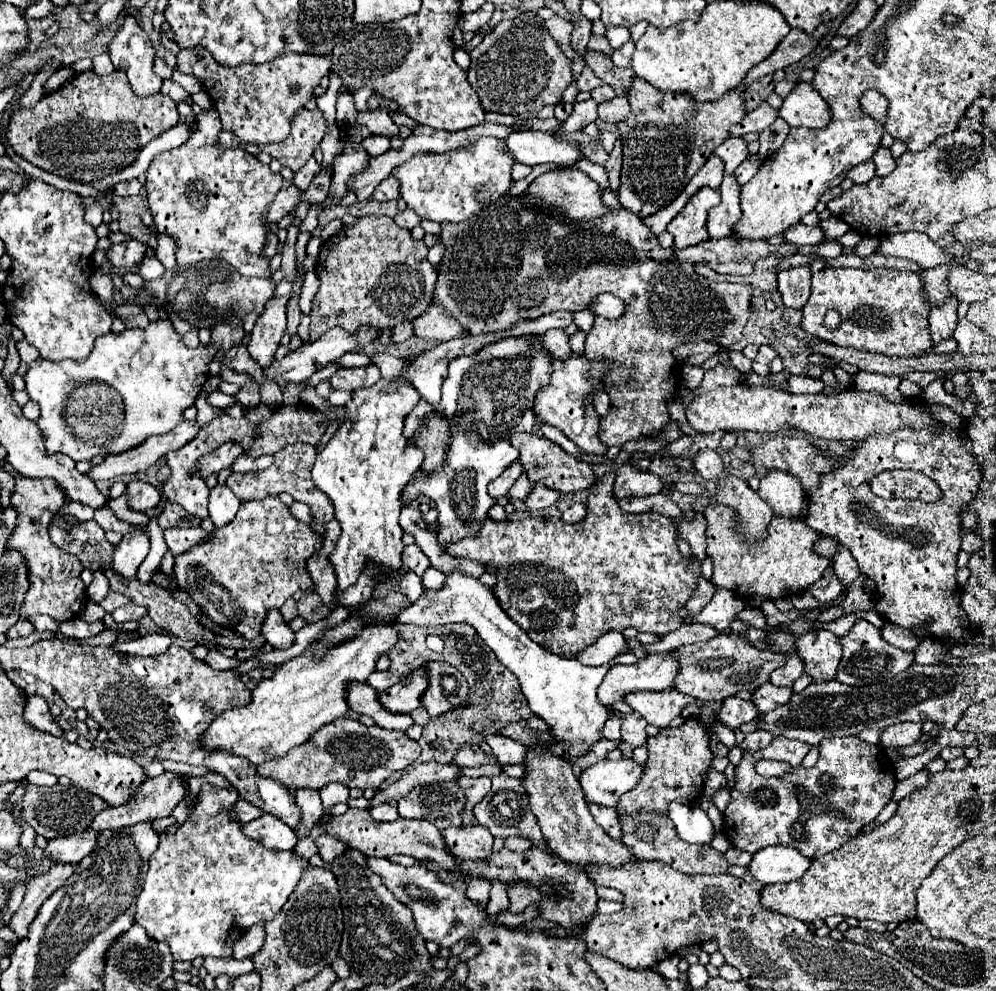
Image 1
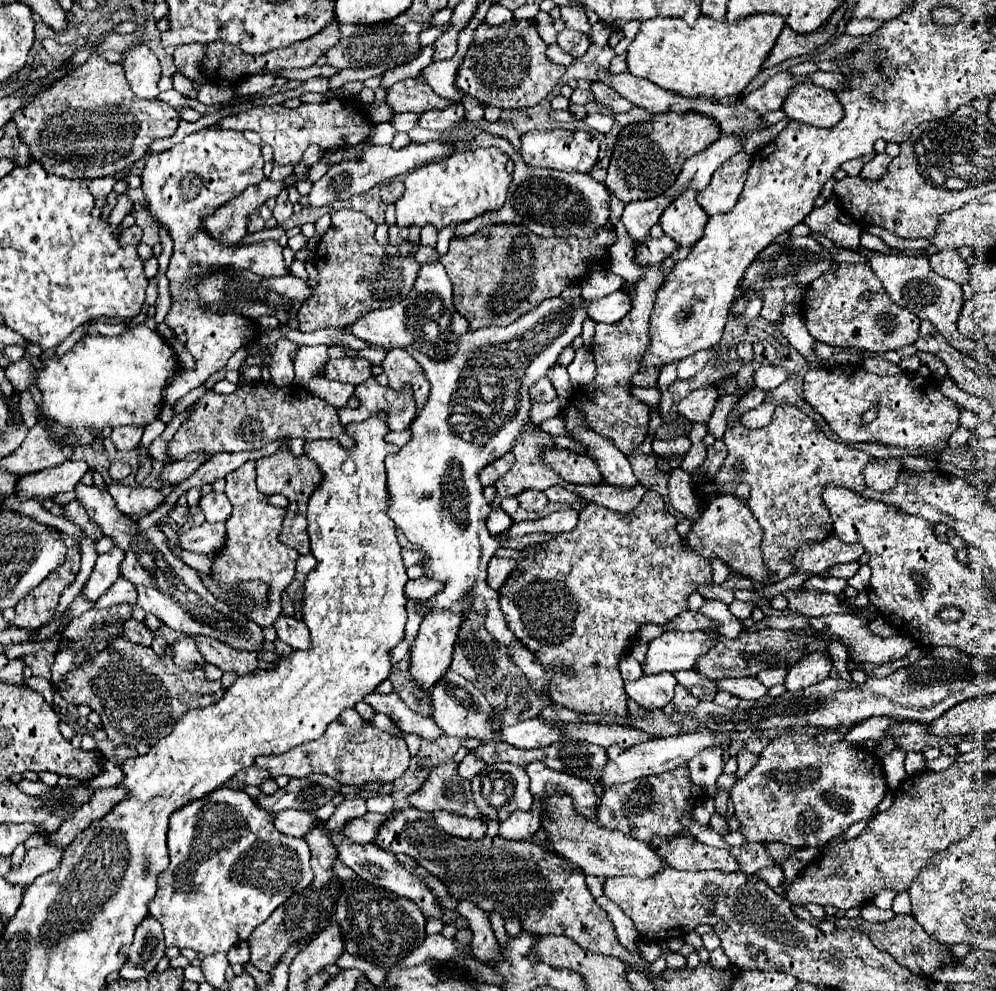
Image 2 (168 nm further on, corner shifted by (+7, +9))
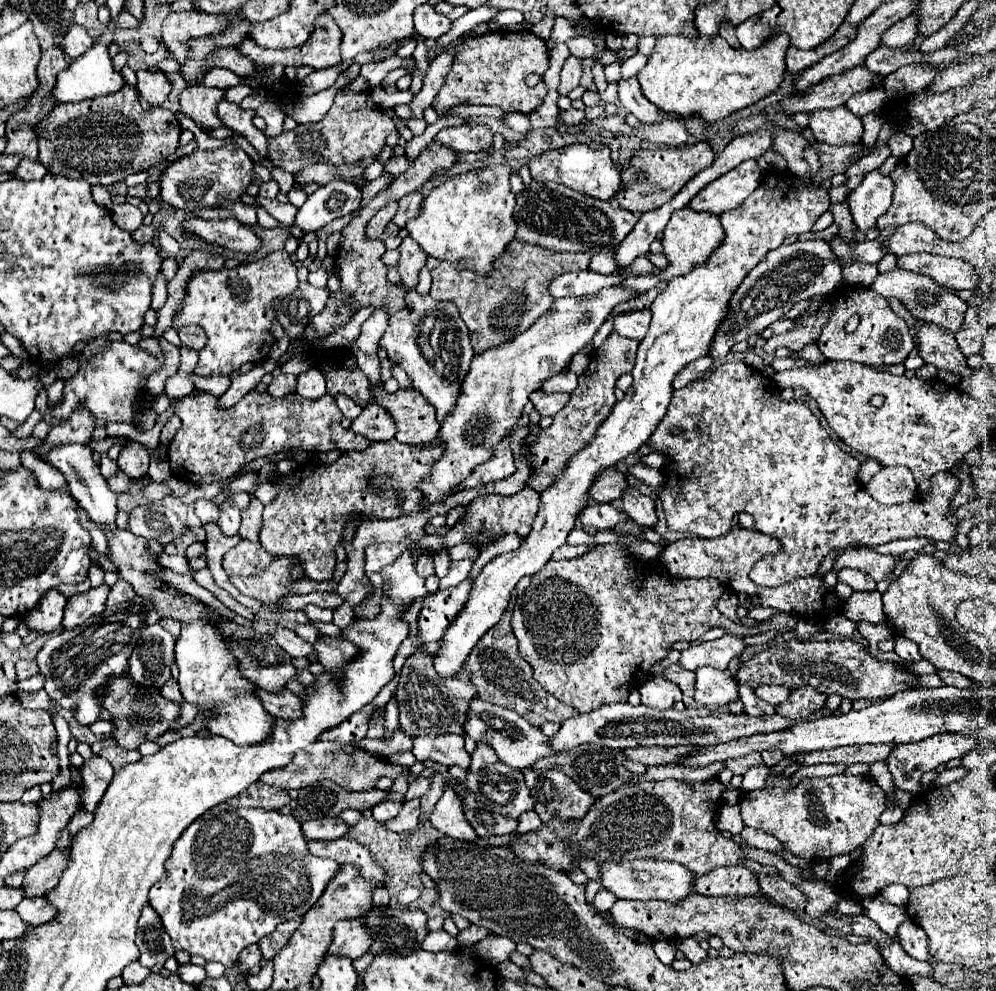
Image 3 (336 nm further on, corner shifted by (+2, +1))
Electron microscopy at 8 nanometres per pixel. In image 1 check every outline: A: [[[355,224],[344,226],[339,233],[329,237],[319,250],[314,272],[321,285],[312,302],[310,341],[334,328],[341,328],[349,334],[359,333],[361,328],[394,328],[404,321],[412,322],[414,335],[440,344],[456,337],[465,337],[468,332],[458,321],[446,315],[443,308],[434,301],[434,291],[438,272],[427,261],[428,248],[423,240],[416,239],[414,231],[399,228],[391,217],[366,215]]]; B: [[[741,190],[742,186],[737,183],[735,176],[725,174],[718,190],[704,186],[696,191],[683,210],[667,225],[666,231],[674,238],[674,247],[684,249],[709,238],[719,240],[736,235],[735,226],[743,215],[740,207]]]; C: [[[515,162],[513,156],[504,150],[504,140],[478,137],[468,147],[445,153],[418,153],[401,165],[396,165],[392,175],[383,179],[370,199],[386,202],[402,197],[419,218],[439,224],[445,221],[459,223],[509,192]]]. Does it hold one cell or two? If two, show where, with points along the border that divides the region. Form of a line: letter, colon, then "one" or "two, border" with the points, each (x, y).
A: two, border (433, 299), (426, 310), (412, 322)
B: two, border (718, 190), (720, 201), (707, 212), (705, 222), (710, 237)
C: two, border (392, 173), (392, 176), (399, 184), (400, 196)

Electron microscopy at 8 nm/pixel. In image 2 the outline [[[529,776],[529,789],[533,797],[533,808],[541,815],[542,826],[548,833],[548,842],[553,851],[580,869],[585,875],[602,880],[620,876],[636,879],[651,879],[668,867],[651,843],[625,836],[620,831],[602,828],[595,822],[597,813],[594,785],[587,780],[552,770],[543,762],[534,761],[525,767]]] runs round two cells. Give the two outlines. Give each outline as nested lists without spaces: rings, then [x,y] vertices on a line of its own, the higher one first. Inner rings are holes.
[[[534,761],[525,767],[529,776],[529,789],[533,797],[533,808],[540,815],[548,813],[547,798],[551,795],[566,795],[573,802],[573,811],[580,816],[595,820],[597,809],[594,785],[587,780],[552,770],[543,762]]]
[[[551,795],[547,798],[548,813],[541,815],[542,826],[548,833],[548,842],[553,851],[580,869],[585,875],[596,876],[602,880],[620,876],[636,879],[651,879],[668,867],[651,843],[625,836],[620,831],[602,828],[595,820],[580,816],[573,811],[573,802],[566,795]]]

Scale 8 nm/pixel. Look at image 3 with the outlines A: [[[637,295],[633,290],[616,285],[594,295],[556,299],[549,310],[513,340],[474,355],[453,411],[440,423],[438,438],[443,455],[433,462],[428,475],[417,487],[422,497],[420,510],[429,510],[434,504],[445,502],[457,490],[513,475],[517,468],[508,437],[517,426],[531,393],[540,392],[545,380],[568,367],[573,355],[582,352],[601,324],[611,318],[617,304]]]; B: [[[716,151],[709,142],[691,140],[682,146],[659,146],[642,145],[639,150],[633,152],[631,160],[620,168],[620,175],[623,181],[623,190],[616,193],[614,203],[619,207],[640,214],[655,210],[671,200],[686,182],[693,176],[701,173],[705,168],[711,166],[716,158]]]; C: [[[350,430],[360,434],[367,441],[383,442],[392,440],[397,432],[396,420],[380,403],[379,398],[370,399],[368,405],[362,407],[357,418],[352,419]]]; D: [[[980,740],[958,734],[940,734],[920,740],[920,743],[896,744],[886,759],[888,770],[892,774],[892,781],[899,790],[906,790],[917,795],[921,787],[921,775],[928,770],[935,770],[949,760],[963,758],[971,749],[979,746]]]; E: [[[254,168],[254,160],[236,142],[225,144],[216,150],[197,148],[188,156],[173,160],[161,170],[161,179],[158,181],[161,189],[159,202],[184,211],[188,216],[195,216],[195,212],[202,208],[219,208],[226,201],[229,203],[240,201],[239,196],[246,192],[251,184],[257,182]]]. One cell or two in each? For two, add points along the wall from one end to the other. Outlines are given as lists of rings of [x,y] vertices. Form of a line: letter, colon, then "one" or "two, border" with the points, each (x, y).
A: two, border (507, 439), (495, 448), (488, 460), (479, 464), (464, 479), (459, 489)
B: one
C: one
D: one
E: one

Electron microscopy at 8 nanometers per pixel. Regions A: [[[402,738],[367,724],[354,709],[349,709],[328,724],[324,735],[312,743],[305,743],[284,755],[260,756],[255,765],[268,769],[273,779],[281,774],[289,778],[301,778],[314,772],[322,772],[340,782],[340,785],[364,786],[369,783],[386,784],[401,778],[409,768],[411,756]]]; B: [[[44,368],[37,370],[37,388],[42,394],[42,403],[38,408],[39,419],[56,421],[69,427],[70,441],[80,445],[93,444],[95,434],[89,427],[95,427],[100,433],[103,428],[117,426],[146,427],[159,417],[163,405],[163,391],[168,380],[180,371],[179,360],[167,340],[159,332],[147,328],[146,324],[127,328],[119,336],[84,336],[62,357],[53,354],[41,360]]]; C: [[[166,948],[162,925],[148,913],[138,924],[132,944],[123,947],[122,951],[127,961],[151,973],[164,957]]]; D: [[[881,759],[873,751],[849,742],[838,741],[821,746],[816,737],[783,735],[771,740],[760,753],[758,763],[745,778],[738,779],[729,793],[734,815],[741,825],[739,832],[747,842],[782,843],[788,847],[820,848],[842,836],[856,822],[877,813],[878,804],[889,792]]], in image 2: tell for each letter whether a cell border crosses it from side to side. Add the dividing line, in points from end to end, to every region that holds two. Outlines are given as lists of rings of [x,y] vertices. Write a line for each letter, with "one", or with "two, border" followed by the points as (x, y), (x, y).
A: one
B: one
C: one
D: one

